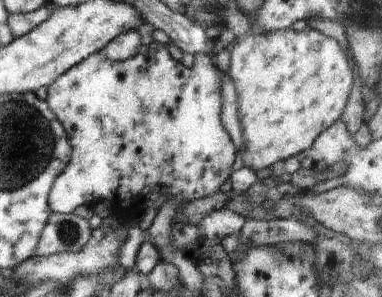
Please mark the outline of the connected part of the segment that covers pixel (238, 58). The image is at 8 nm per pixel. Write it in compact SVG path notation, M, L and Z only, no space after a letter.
M308 27L300 32L291 29L278 30L275 32L258 30L255 33L250 33L250 35L239 42L235 41L230 51L230 66L226 73L232 78L237 95L237 110L242 126L242 137L245 141L241 158L242 161L244 161L244 165L254 171L258 171L258 169L268 169L268 167L272 168L272 165L274 165L276 161L286 161L288 158L310 149L314 140L319 136L319 133L329 128L336 120L340 120L348 95L350 95L350 90L352 89L352 69L350 68L348 57L344 55L344 51L340 48L338 41Z

